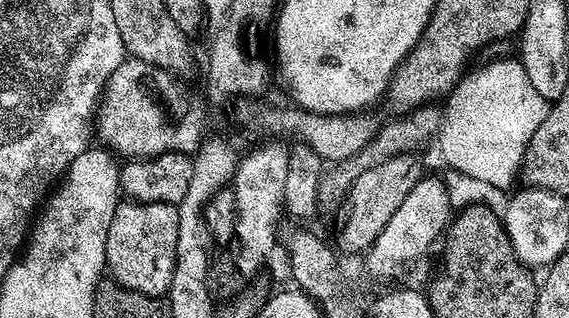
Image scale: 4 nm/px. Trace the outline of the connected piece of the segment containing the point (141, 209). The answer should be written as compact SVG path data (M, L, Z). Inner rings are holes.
M130 198L120 202L105 238L106 271L111 272L110 279L134 292L162 297L169 290L173 266L177 262L178 225L179 210L176 205Z

